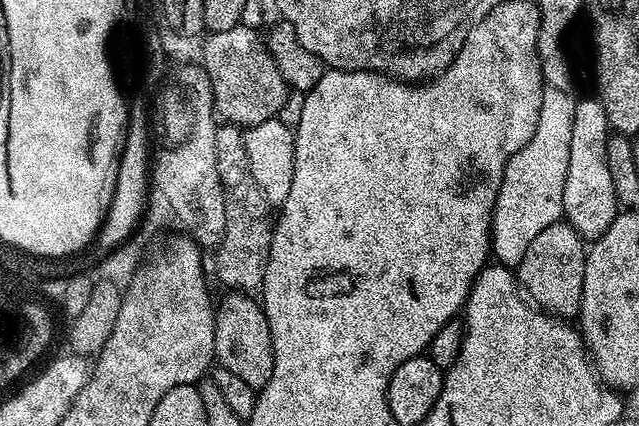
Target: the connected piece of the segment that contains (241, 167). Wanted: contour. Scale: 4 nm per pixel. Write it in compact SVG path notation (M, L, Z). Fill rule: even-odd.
M219 124L216 131L216 171L220 171L220 183L224 187L224 235L213 254L214 273L220 284L227 285L227 290L261 290L274 234L270 217L272 206L264 191L260 191L260 183L252 179L252 166L248 164L248 151L244 148L244 132L239 126Z

